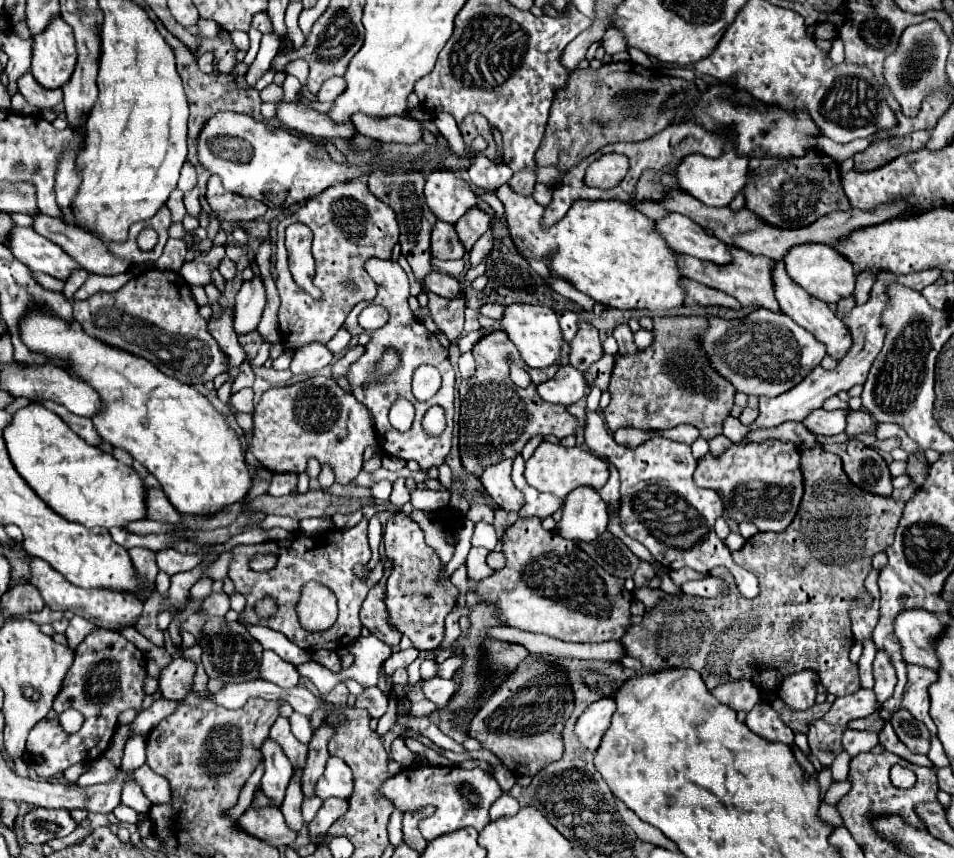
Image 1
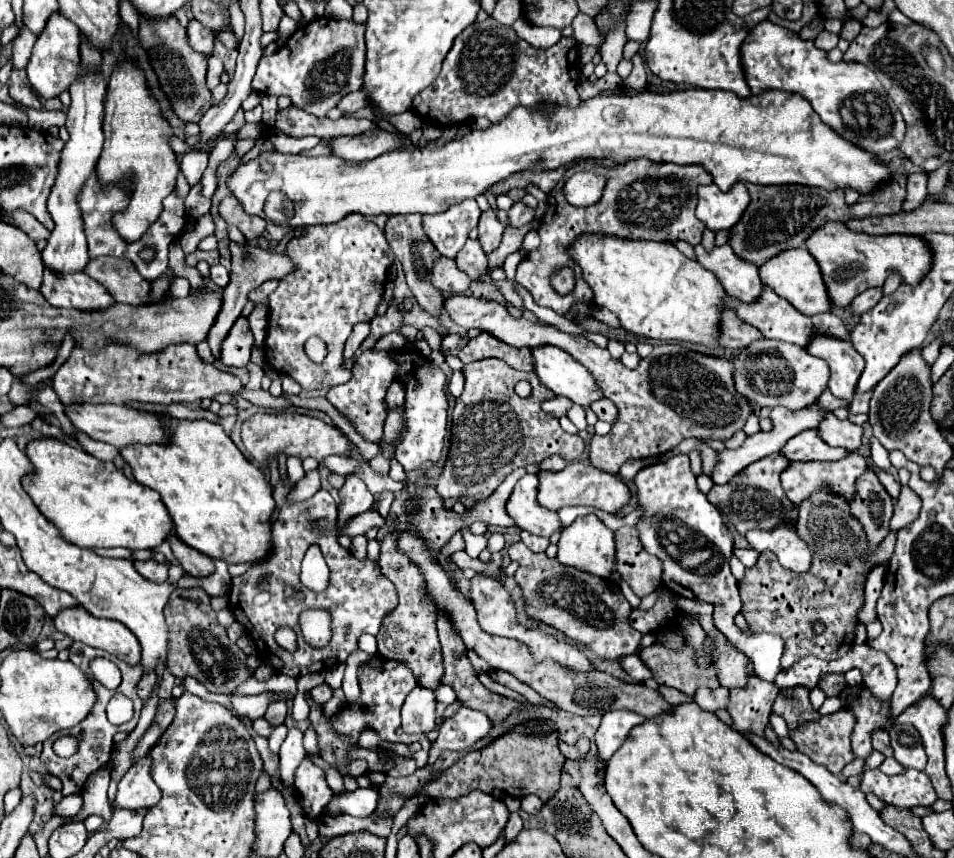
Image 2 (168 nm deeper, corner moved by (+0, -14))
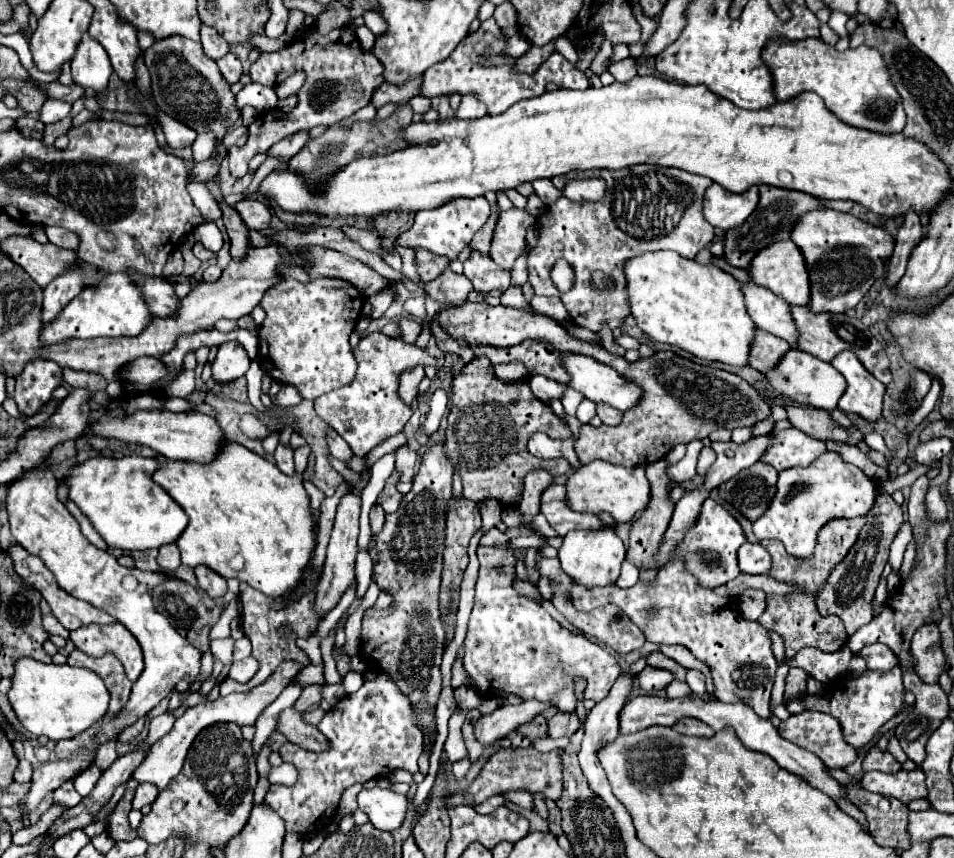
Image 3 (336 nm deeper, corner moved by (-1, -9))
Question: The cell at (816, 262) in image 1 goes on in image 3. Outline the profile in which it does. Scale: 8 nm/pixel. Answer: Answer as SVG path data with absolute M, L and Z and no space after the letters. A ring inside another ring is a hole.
M791 240L787 242L777 242L771 246L765 246L763 252L759 252L751 266L749 266L749 274L755 280L755 284L759 286L767 286L775 296L783 298L789 304L797 304L797 306L807 306L809 298L811 298L811 284L809 284L809 272L807 272L807 264L803 258L803 252L799 250L799 246Z

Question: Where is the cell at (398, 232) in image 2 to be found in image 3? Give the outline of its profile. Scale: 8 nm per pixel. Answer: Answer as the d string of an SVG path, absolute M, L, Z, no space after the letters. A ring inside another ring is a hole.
M425 248L415 250L415 268L423 284L435 280L445 268L449 266L449 260L443 256L437 256Z

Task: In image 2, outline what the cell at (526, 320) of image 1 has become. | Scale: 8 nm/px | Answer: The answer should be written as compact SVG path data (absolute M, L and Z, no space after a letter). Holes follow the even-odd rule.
M544 345L534 347L532 355L536 363L536 375L556 395L564 395L582 407L604 397L592 373L566 351Z

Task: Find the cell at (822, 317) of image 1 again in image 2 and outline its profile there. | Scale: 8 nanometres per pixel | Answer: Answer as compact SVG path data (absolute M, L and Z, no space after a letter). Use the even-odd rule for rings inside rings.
M814 335L808 345L808 353L818 359L824 359L830 365L828 389L832 391L832 395L844 399L846 403L852 403L854 385L864 371L864 359L854 349L854 345L834 337Z

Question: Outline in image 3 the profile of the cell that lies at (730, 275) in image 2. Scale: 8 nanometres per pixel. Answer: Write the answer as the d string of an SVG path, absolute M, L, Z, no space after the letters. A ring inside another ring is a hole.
M751 278L747 280L747 284L741 284L741 292L745 298L745 308L749 312L749 316L753 318L753 322L787 340L791 348L795 348L795 324L791 322L791 312L789 312L789 304L781 298L777 298L771 290L757 286Z

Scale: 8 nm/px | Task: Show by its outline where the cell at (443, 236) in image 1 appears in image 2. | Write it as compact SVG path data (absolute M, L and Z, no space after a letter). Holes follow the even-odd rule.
M440 257L432 267L432 285L444 295L464 295L470 283L470 277L464 275L452 259Z

